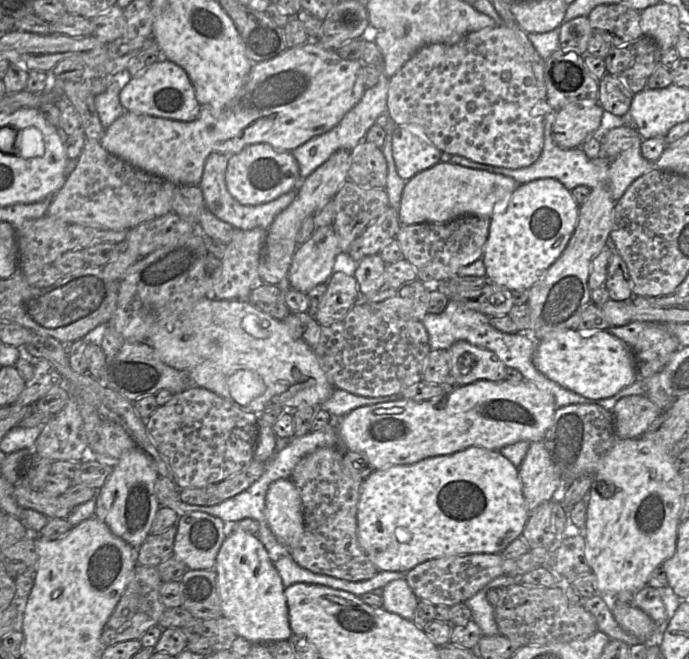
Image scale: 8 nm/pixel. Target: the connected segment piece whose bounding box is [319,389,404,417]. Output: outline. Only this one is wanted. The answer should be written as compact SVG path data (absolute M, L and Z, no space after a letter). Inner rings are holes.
M334 389L330 398L322 403L319 408L329 412L332 417L343 417L352 410L361 406L397 401L401 399L404 399L401 394L364 397L342 389Z

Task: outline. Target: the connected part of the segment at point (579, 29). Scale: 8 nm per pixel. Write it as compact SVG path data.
M580 16L563 22L559 27L559 49L587 53L587 45L593 31L588 17Z

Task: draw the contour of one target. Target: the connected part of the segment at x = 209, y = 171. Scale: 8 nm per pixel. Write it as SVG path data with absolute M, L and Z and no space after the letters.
M213 152L205 160L199 187L203 193L205 207L218 219L232 225L235 229L251 230L254 228L266 229L274 218L287 208L294 200L301 187L302 180L298 180L293 189L270 202L259 205L243 205L234 199L226 188L225 173L228 160L232 155Z

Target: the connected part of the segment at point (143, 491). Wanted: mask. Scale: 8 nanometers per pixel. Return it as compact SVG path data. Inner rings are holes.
M133 448L125 451L118 459L117 465L105 484L96 494L95 517L103 521L112 533L132 547L138 549L145 539L150 535L150 528L157 511L160 508L156 497L156 481L159 474L149 457L140 449Z

